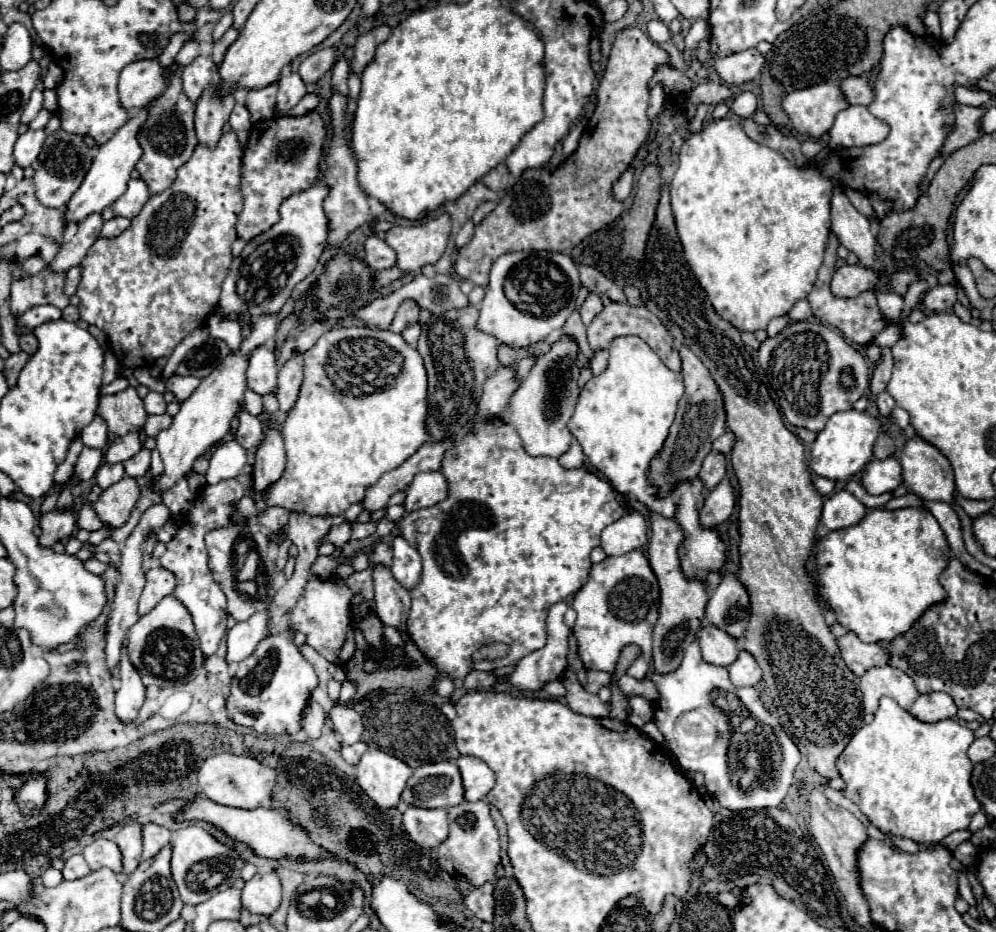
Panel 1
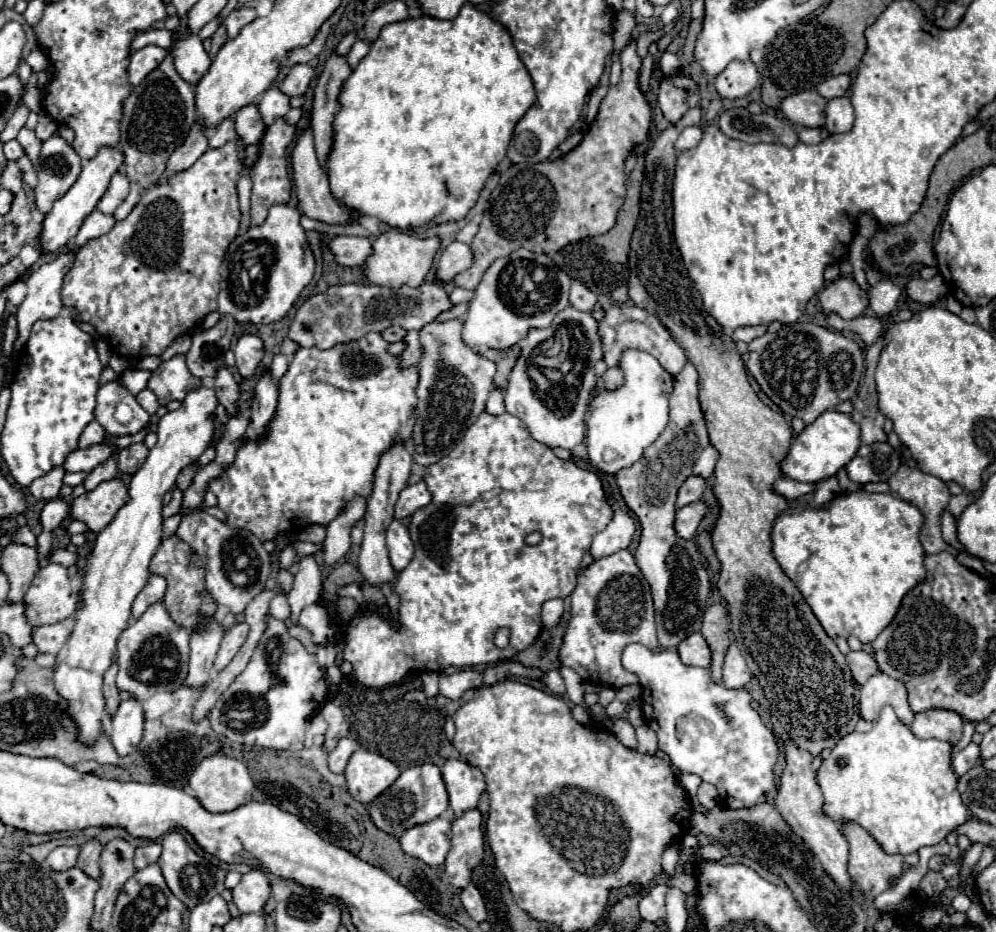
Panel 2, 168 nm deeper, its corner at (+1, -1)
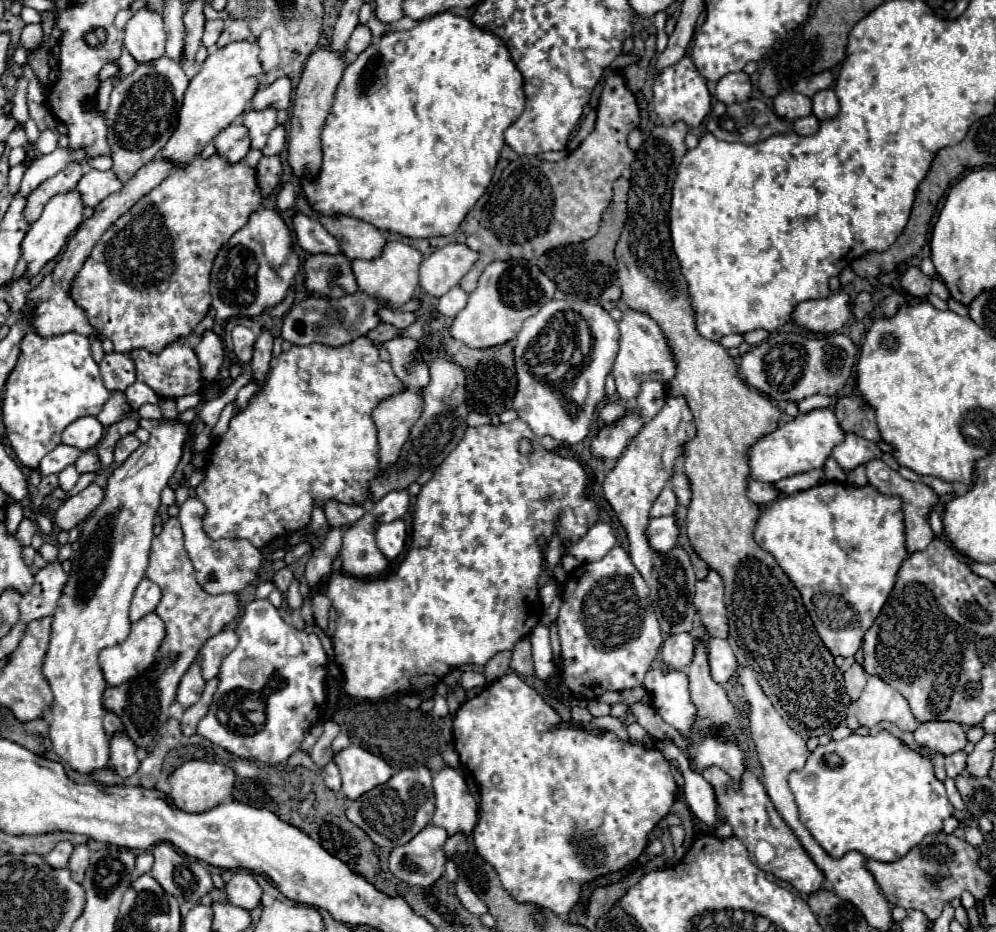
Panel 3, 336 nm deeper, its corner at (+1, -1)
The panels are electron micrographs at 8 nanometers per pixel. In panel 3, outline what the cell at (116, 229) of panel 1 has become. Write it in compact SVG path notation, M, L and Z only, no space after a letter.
M159 57L149 63L141 63L131 75L121 79L111 91L111 103L105 113L107 143L113 159L113 173L127 183L143 165L153 161L161 147L169 141L173 127L177 125L177 111L189 79L179 63L169 57Z

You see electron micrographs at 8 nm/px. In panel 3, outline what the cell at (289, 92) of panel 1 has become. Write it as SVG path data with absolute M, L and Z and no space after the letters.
M271 107L263 111L247 111L243 115L243 125L249 131L251 149L263 149L269 133L277 127L277 111L273 111Z

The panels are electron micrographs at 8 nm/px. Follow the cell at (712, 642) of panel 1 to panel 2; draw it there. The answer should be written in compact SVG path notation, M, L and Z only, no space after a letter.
M701 633L689 635L685 641L679 643L677 647L681 661L685 665L695 665L695 667L709 667L711 665L711 649Z

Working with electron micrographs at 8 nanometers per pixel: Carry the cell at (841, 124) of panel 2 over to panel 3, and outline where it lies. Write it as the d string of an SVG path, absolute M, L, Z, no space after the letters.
M823 89L823 91L817 91L813 97L813 115L817 119L831 119L833 115L837 115L837 97L835 97L835 91L833 89Z

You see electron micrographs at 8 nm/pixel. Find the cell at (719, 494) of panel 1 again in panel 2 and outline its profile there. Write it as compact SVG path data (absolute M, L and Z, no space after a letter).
M703 501L691 503L687 507L681 507L677 511L677 535L681 535L683 539L693 539L697 535L697 527L701 525L701 521L711 513L711 507Z

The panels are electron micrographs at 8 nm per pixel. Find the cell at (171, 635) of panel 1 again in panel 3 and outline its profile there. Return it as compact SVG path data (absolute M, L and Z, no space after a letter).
M149 613L145 615L143 619L135 621L131 625L131 633L127 637L127 641L119 643L119 645L113 645L113 647L107 647L99 653L99 665L103 669L103 677L109 685L117 685L117 683L123 683L131 677L137 677L141 675L143 671L147 671L155 659L155 653L157 653L157 647L161 645L161 639L165 637L165 627L161 623L161 617L155 615L155 613Z

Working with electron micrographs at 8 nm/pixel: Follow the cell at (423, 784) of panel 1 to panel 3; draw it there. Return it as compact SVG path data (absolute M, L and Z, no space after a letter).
M417 767L397 771L385 785L379 785L363 793L359 799L351 801L345 815L351 823L361 827L371 837L371 841L381 849L391 851L397 845L405 845L433 817L433 787L429 769Z

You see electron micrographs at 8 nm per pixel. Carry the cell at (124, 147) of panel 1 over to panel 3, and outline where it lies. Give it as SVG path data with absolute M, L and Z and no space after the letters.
M77 191L55 195L45 205L43 215L29 227L25 239L21 241L21 257L25 259L25 277L35 277L47 261L55 259L61 253L61 249L65 247L65 243L69 241L69 237L77 231L81 221L83 221L83 203Z

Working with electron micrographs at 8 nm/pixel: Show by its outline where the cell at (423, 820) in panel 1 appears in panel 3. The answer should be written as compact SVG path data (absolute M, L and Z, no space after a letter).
M427 825L409 843L389 853L389 871L407 885L431 887L445 873L445 841L447 835L441 827Z

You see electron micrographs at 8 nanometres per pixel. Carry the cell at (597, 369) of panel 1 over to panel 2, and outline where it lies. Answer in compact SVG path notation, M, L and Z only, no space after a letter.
M609 367L601 379L603 379L605 387L619 387L621 385L621 369L619 367Z

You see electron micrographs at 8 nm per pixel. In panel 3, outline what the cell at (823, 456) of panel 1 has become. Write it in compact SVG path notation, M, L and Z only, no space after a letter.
M813 409L807 413L799 413L785 425L779 425L773 433L761 435L749 449L747 449L747 463L749 463L749 477L757 481L771 483L773 479L781 479L785 475L795 475L797 471L811 471L823 467L831 449L841 443L843 439L841 427L837 427L837 419L833 419L831 409Z

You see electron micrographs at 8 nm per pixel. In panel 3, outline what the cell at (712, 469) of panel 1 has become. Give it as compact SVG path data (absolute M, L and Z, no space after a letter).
M667 487L667 489L663 489L663 491L659 493L659 497L653 501L653 507L651 507L649 515L651 515L651 517L673 515L675 507L677 507L677 499L675 499L675 493L673 493L673 489L671 489L671 487Z

